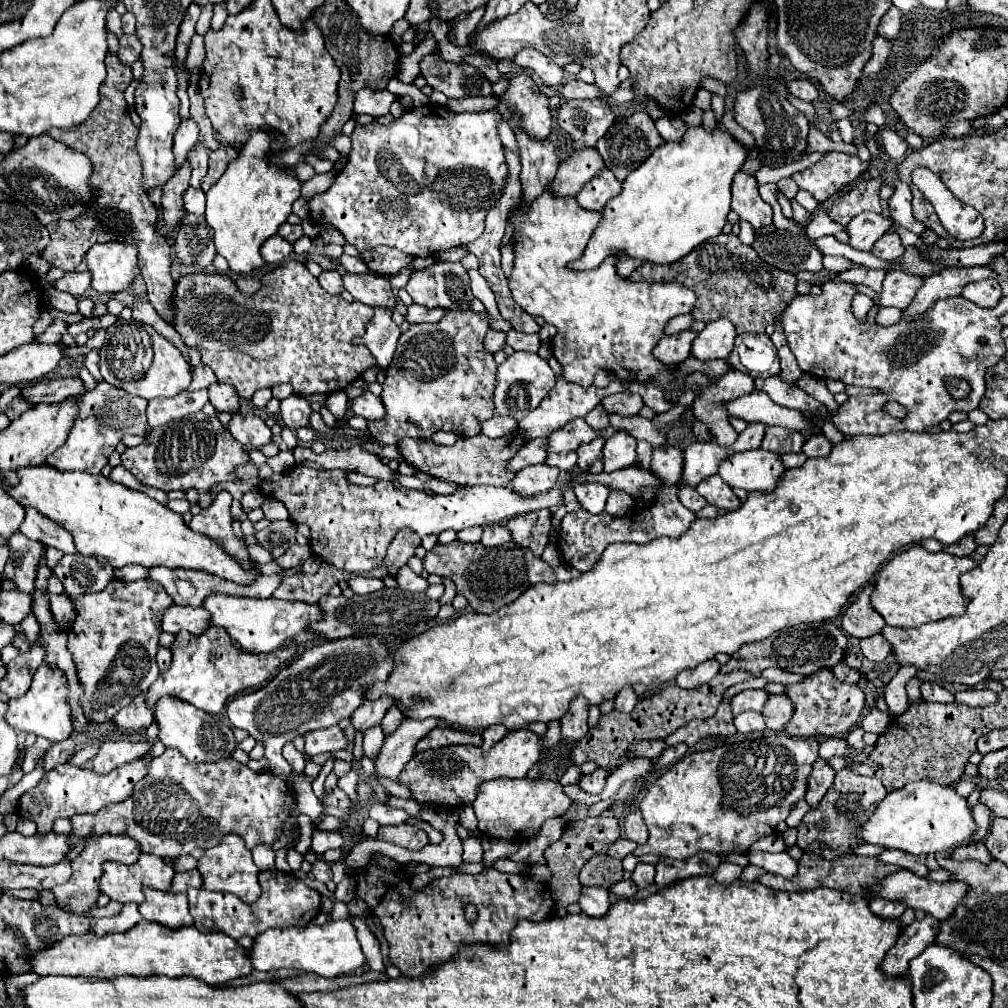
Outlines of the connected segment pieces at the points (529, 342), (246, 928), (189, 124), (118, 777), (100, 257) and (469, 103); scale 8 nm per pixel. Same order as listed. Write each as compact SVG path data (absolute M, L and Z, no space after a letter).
M511 329L507 333L507 345L511 345L515 351L533 351L537 353L539 349L539 335L529 335L529 333L521 333Z
M277 869L261 871L259 873L261 883L261 899L253 905L243 903L233 893L209 893L203 889L189 889L189 911L193 915L195 927L201 931L221 931L225 935L231 935L233 939L239 939L243 935L257 937L273 927L307 927L315 915L321 911L321 895L319 891L307 887L303 881L299 881L293 873L283 873Z
M185 119L181 121L177 133L175 133L175 160L176 170L181 167L181 161L185 159L185 155L189 153L189 149L199 141L199 129L197 129L197 123L193 119Z
M147 757L147 761L137 759L135 763L121 765L121 769L115 769L113 773L109 773L105 777L93 773L91 769L73 767L69 763L57 765L55 769L45 773L45 777L39 781L39 785L35 789L21 795L17 813L23 819L35 821L39 833L49 833L53 829L55 819L59 819L59 817L73 817L79 813L97 813L109 803L125 801L133 793L133 785L145 775L149 761L151 761L151 757Z
M117 241L93 245L85 259L93 277L91 287L99 293L125 291L135 279L137 249L133 245Z
M461 97L461 99L447 99L447 109L453 113L463 111L487 111L495 109L497 99L495 97Z

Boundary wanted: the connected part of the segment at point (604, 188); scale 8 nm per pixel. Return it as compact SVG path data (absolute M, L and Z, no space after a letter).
M603 169L589 183L581 187L575 199L583 209L603 211L605 203L611 197L615 197L619 191L621 191L621 183L615 179L615 175L609 169Z

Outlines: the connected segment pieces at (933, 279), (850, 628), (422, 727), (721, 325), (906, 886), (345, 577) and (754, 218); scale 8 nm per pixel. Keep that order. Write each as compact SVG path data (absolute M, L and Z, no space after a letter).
M957 267L957 269L943 269L939 275L931 275L925 279L923 287L917 291L917 297L909 305L909 309L903 311L903 317L909 319L921 319L931 307L933 301L945 299L951 295L959 295L959 291L971 283L971 281L981 281L981 279L991 279L995 277L989 267Z
M873 583L865 585L863 591L853 601L853 605L845 611L845 617L843 617L845 625L843 625L843 629L851 637L865 639L865 637L881 633L881 629L885 627L885 619L873 609L871 599L869 599L869 595L873 593L873 589L875 589Z
M403 719L399 729L385 737L381 755L375 761L377 773L385 777L399 777L401 769L413 757L415 745L437 725L439 721L405 721Z
M717 319L707 323L707 327L693 341L691 355L707 361L707 359L727 359L733 351L737 337L737 329L729 319Z
M901 869L899 873L893 873L893 877L887 877L883 885L875 885L869 893L869 897L885 897L885 899L893 899L893 901L903 901L905 905L913 907L913 909L923 909L925 913L937 917L937 919L949 919L957 905L963 901L963 897L967 895L971 887L963 881L945 881L945 883L937 883L937 881L929 881L925 877L917 877L915 873Z
M321 563L315 575L293 573L285 577L285 581L273 591L275 599L289 599L289 601L307 601L317 603L323 595L329 593L331 587L339 585L341 581L349 581L351 573L339 571L329 563Z
M739 171L731 191L733 191L731 209L739 215L739 219L749 221L755 231L773 225L773 209L769 203L761 199L755 177Z

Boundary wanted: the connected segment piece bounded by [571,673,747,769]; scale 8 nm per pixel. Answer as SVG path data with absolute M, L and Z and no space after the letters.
M729 673L729 675L717 675L713 677L709 683L695 687L695 689L681 689L677 685L667 685L663 689L659 689L657 693L641 699L635 709L633 715L631 713L619 713L619 711L611 711L609 715L601 715L597 727L589 729L589 733L573 747L571 753L571 761L575 765L583 765L585 761L595 761L599 763L599 767L617 767L617 761L623 757L623 753L627 751L627 747L633 741L641 741L641 739L665 739L669 733L673 733L677 727L687 725L693 719L709 719L717 713L723 693L735 685L745 681L745 673Z

